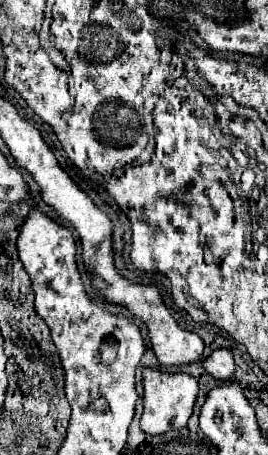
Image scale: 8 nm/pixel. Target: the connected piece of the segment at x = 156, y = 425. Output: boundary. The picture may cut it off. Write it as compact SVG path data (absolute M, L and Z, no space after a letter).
M144 369L142 389L144 389L144 397L142 397L144 413L140 419L140 427L146 435L156 437L166 431L178 431L186 427L196 403L196 395L198 395L198 381L194 377L184 375L184 373L162 373L154 369Z

